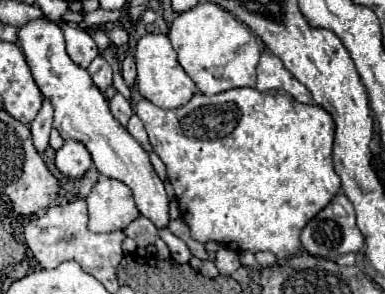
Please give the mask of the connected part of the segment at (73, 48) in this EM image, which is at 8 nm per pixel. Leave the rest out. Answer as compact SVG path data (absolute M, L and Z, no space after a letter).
M63 26L63 32L65 32L65 40L67 40L67 54L71 56L71 60L77 62L79 66L87 68L93 62L93 58L99 54L97 44L85 30Z

